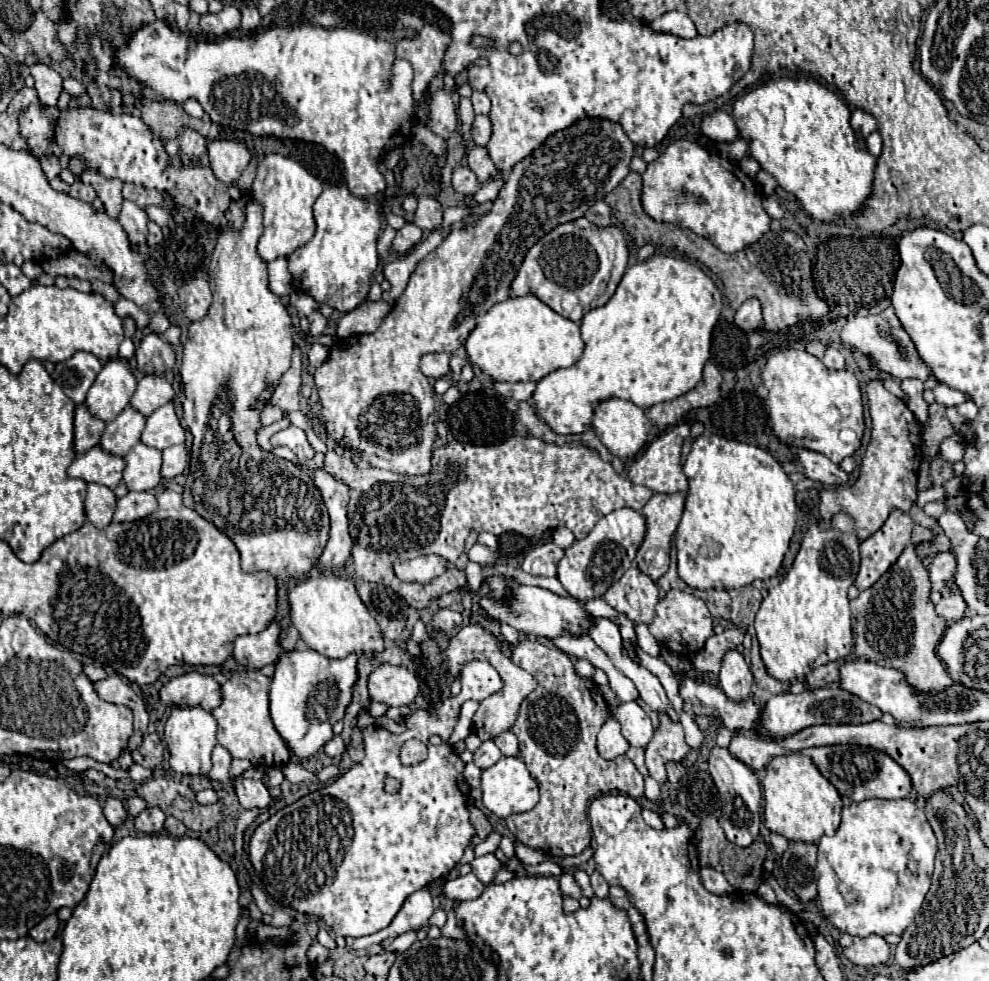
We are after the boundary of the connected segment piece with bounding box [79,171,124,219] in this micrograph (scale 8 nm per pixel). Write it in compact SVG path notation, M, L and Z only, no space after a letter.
M86 171L79 175L80 181L92 185L96 191L98 199L102 201L106 213L116 219L122 209L122 181L120 179L102 179L96 171Z

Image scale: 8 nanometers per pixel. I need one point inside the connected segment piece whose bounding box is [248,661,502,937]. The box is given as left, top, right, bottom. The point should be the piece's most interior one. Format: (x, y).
(350, 853)

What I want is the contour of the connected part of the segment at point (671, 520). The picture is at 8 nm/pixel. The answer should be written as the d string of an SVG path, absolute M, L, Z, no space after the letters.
M654 493L652 499L642 509L642 513L646 515L646 521L648 521L648 531L646 531L646 539L644 539L642 547L638 549L638 555L632 565L638 567L640 571L646 571L654 581L658 581L660 575L664 575L668 571L670 541L672 541L672 535L680 523L680 517L684 511L684 499L686 499L686 493L672 493L672 495Z

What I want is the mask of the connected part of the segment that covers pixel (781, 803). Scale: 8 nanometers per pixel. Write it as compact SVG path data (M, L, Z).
M802 753L774 757L766 767L762 791L764 791L764 821L772 833L778 833L788 841L802 843L818 843L822 835L836 833L840 825L842 799L836 787L820 775L814 763L810 763L810 757Z

